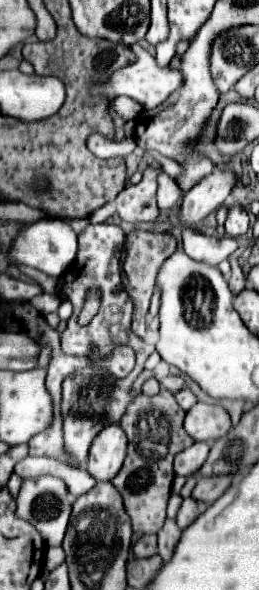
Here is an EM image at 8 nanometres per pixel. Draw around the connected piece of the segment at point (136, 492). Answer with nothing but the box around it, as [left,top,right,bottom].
[112,389,194,533]

